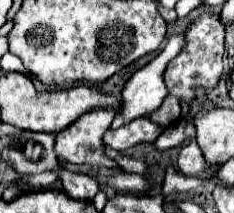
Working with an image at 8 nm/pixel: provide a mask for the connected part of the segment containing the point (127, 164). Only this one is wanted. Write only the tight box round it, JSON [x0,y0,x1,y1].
[104,146,148,175]

